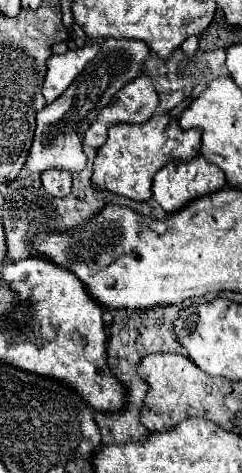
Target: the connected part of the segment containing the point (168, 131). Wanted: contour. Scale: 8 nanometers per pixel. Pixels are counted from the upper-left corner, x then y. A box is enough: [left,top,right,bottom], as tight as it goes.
[94,113,200,201]

